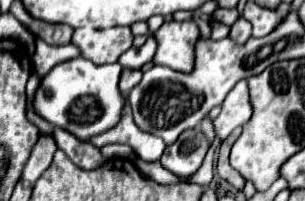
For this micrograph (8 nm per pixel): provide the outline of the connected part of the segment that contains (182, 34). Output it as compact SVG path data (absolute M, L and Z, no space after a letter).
M171 20L163 22L159 30L153 32L153 38L157 42L157 50L153 56L153 64L169 66L173 70L191 70L193 62L193 44L195 38L199 38L199 28L191 20Z

